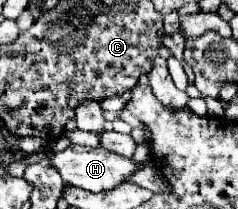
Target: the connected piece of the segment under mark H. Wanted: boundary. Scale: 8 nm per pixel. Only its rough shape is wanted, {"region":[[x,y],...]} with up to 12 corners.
{"region":[[72,144],[52,166],[64,182],[104,192],[142,164],[102,146]]}

